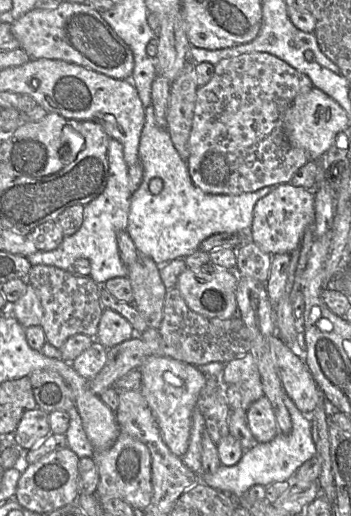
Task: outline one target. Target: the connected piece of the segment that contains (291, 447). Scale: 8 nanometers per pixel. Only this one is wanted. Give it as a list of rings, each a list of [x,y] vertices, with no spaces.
[[[286,393],[284,402],[291,416],[291,432],[289,434],[280,432],[268,443],[256,443],[251,449],[245,451],[238,464],[220,465],[214,474],[203,479],[203,483],[227,493],[237,500],[255,485],[267,488],[277,482],[291,481],[298,469],[317,454],[317,450],[312,437],[310,416],[303,414]]]

